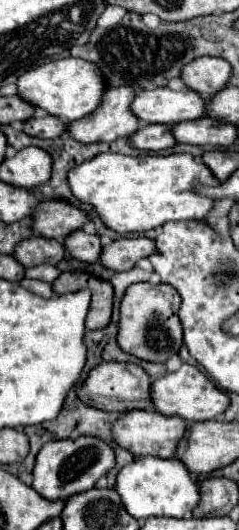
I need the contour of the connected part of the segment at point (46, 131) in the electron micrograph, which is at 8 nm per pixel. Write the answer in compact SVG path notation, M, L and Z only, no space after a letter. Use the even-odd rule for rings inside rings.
M37 108L34 113L34 119L28 119L24 123L24 131L30 133L32 137L56 139L56 137L66 133L66 123L62 123L60 119L54 119L52 115L43 109Z

